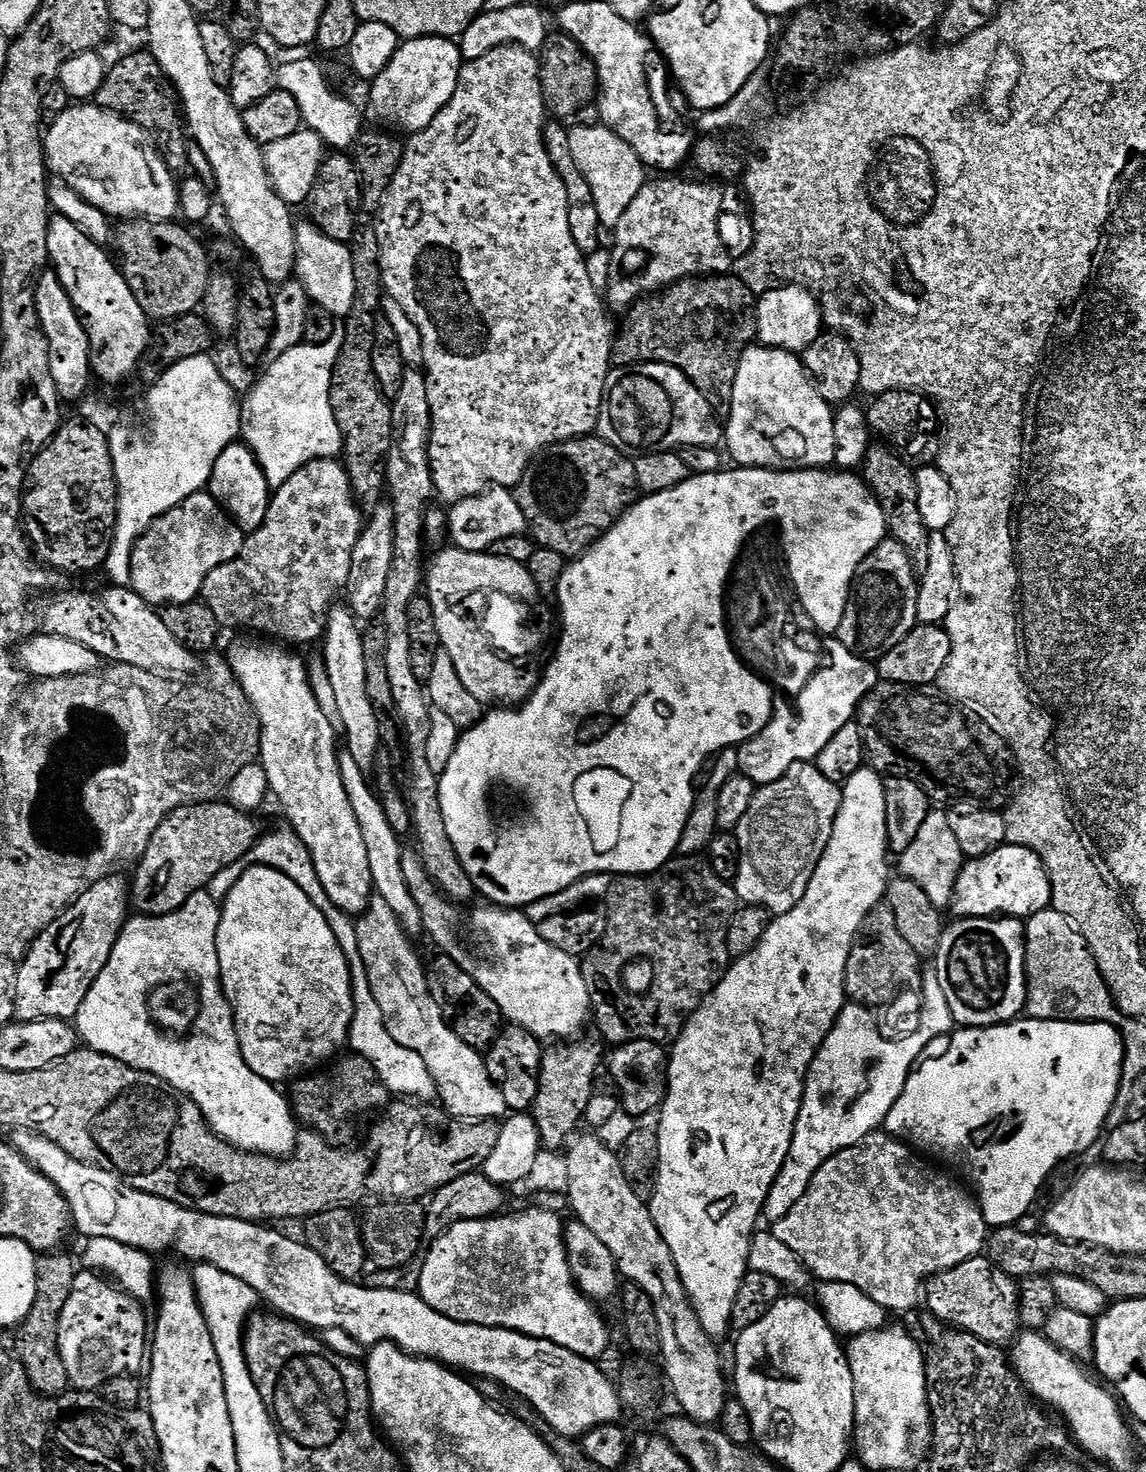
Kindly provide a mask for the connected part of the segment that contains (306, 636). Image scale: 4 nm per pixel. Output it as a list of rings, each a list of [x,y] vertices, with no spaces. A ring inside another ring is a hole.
[[[336,458],[312,460],[271,493],[262,526],[245,539],[239,554],[228,564],[206,574],[203,602],[214,610],[214,618],[218,618],[225,629],[249,628],[252,632],[265,632],[268,635],[265,637],[289,645],[319,641],[328,624],[328,611],[337,603],[336,595],[340,596],[347,586],[350,560],[354,558],[354,548],[358,546],[365,523],[343,463]]]

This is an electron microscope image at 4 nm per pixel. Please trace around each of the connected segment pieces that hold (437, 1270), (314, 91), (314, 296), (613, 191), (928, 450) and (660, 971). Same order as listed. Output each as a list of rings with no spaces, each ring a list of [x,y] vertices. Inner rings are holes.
[[[535,1206],[529,1207],[529,1212],[520,1212],[517,1216],[508,1216],[509,1214],[497,1214],[490,1216],[486,1220],[463,1220],[450,1230],[446,1230],[441,1236],[435,1237],[431,1241],[432,1249],[423,1257],[424,1265],[419,1265],[420,1282],[418,1285],[418,1294],[424,1299],[431,1308],[438,1314],[450,1318],[459,1324],[473,1324],[474,1326],[490,1326],[491,1328],[505,1328],[511,1332],[521,1332],[524,1336],[533,1336],[539,1340],[549,1340],[574,1354],[584,1356],[587,1360],[599,1361],[600,1355],[608,1348],[608,1324],[600,1317],[600,1312],[595,1303],[589,1300],[579,1285],[576,1284],[575,1277],[572,1276],[570,1262],[568,1261],[568,1251],[564,1245],[565,1221],[557,1213],[547,1212]]]
[[[302,58],[277,67],[277,85],[281,91],[297,99],[301,123],[311,132],[318,133],[327,147],[334,150],[351,149],[364,128],[361,109],[334,92],[321,68],[314,60]]]
[[[300,222],[296,225],[295,258],[294,276],[307,290],[309,301],[317,309],[328,312],[329,316],[335,318],[349,316],[356,293],[351,247],[334,238],[326,238],[326,234],[322,234],[311,222]]]
[[[582,126],[569,128],[570,154],[574,154],[574,162],[578,170],[582,170],[582,178],[590,182],[590,190],[594,194],[594,206],[598,206],[598,218],[605,229],[614,230],[618,226],[618,218],[626,214],[626,206],[638,198],[638,190],[646,182],[644,163],[614,134],[609,128]]]
[[[883,392],[880,396],[871,401],[872,405],[867,405],[866,415],[868,417],[868,427],[873,437],[879,438],[887,447],[891,448],[898,456],[904,457],[909,462],[924,466],[933,459],[938,448],[938,408],[933,404],[923,392]]]
[[[673,858],[667,864],[656,872],[649,872],[642,876],[622,876],[617,875],[612,881],[610,890],[606,897],[606,911],[608,913],[608,921],[606,922],[606,930],[603,938],[595,948],[591,948],[589,952],[585,952],[582,957],[580,969],[586,978],[586,986],[588,993],[592,999],[592,1012],[594,1013],[594,1024],[600,1027],[600,1032],[609,1040],[609,1045],[627,1044],[629,1040],[649,1040],[655,1044],[665,1046],[671,1045],[682,1034],[684,1024],[689,1016],[698,1010],[698,1006],[702,1001],[710,995],[716,988],[716,983],[724,977],[728,971],[730,957],[728,955],[728,947],[726,946],[726,934],[730,930],[730,922],[734,918],[738,901],[736,898],[736,889],[729,881],[716,876],[715,870],[711,863],[705,862],[700,858]],[[631,960],[649,960],[654,968],[654,986],[650,986],[650,990],[645,996],[632,996],[628,992],[626,986],[622,984],[620,976],[624,973],[624,967]]]

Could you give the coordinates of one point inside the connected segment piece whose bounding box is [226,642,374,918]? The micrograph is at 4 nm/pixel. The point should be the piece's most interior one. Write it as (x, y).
(298, 750)

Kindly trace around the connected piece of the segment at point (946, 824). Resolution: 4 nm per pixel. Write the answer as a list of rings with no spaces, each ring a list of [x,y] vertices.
[[[929,811],[926,822],[922,822],[922,826],[918,829],[918,838],[914,838],[914,842],[910,842],[910,846],[906,846],[906,850],[899,853],[898,860],[900,860],[899,875],[922,886],[922,890],[926,890],[926,898],[930,898],[930,902],[934,902],[936,908],[944,910],[951,905],[956,879],[964,868],[966,857],[962,846],[958,846],[958,838],[954,838],[954,830],[950,830],[950,815],[947,811]]]

